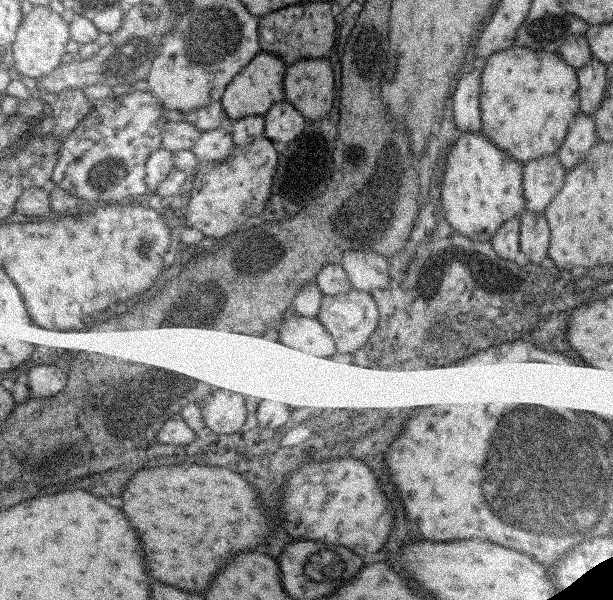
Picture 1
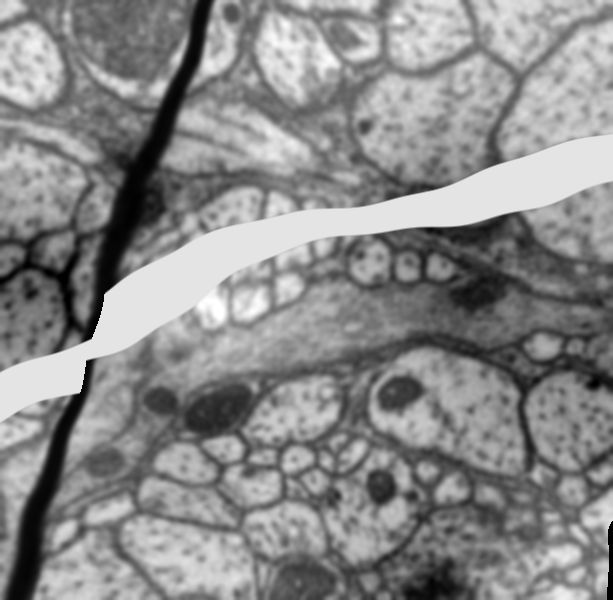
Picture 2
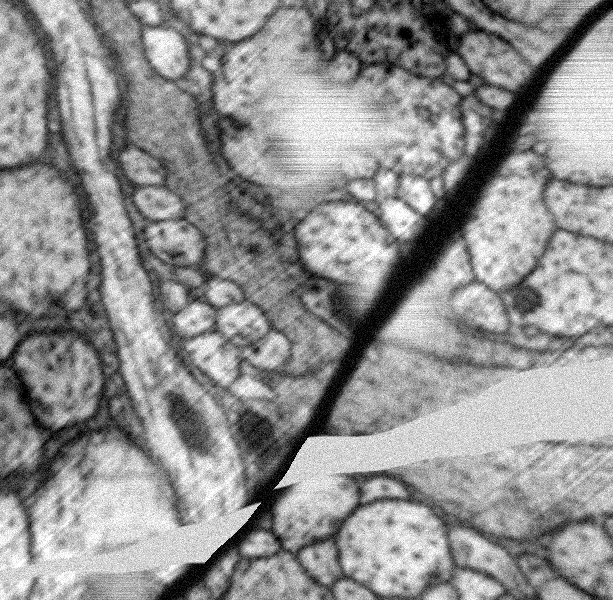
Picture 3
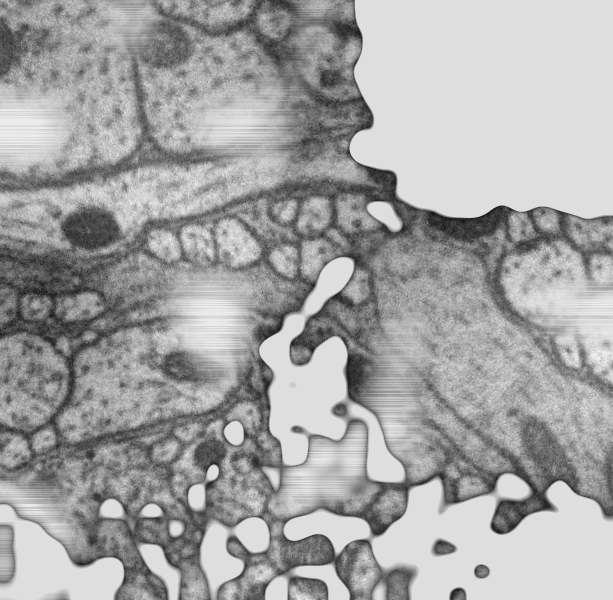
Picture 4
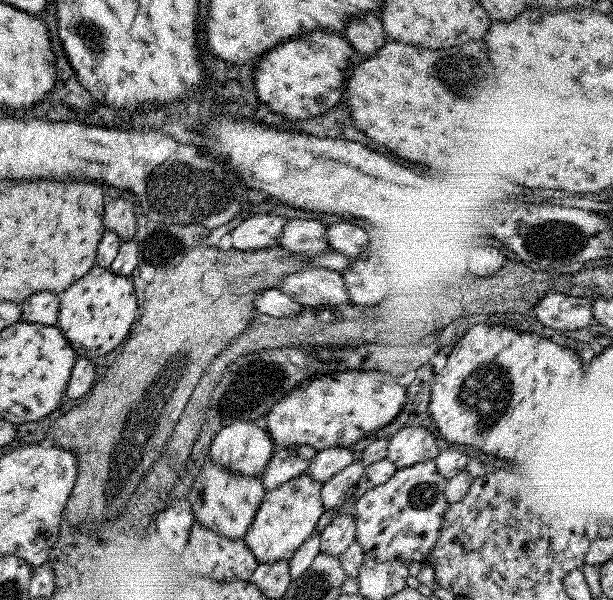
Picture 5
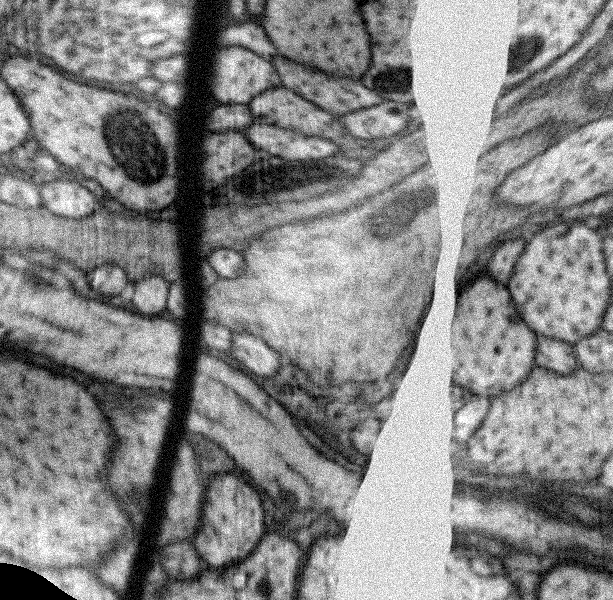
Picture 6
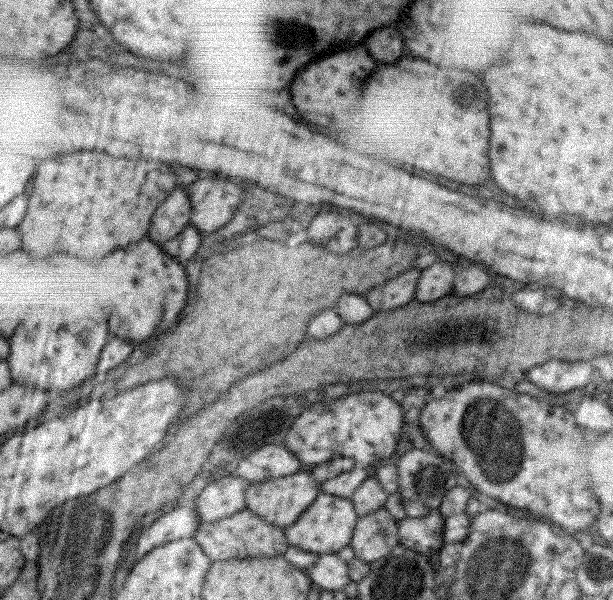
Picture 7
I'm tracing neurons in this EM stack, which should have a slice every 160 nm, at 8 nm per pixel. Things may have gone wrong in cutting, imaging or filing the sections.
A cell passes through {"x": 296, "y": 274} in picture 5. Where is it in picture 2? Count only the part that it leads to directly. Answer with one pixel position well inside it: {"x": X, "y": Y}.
{"x": 248, "y": 304}

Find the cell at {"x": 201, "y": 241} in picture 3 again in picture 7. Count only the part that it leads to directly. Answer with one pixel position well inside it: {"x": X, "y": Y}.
{"x": 437, "y": 280}

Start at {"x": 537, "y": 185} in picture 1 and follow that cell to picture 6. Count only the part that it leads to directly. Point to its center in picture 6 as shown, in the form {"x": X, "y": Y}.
{"x": 555, "y": 354}

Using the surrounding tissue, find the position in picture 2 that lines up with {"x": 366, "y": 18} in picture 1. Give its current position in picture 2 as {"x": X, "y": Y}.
{"x": 99, "y": 482}

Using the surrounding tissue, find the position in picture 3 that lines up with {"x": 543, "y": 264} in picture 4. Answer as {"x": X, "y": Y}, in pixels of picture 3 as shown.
{"x": 287, "y": 513}

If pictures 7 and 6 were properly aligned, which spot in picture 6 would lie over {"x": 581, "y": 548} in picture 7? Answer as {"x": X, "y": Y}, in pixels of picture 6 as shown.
{"x": 23, "y": 42}

